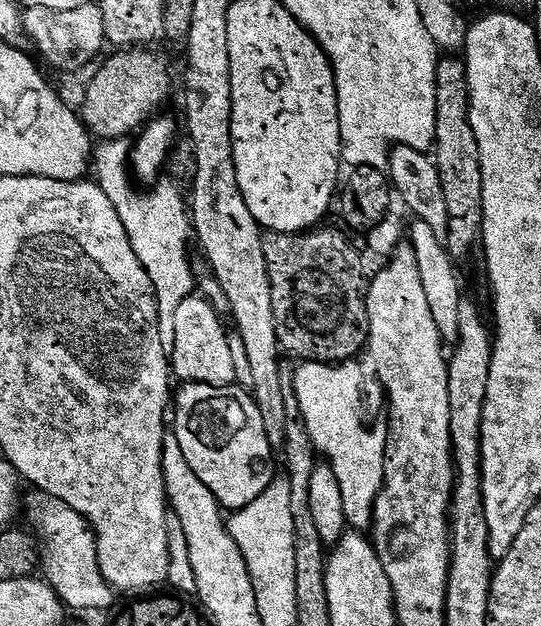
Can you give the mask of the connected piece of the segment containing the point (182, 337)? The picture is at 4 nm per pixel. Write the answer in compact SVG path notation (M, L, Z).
M191 292L180 300L176 313L172 316L172 348L168 351L168 361L173 377L187 382L213 382L230 384L235 381L231 352L225 339L227 327L222 327L219 311L214 309L210 299L198 292Z

